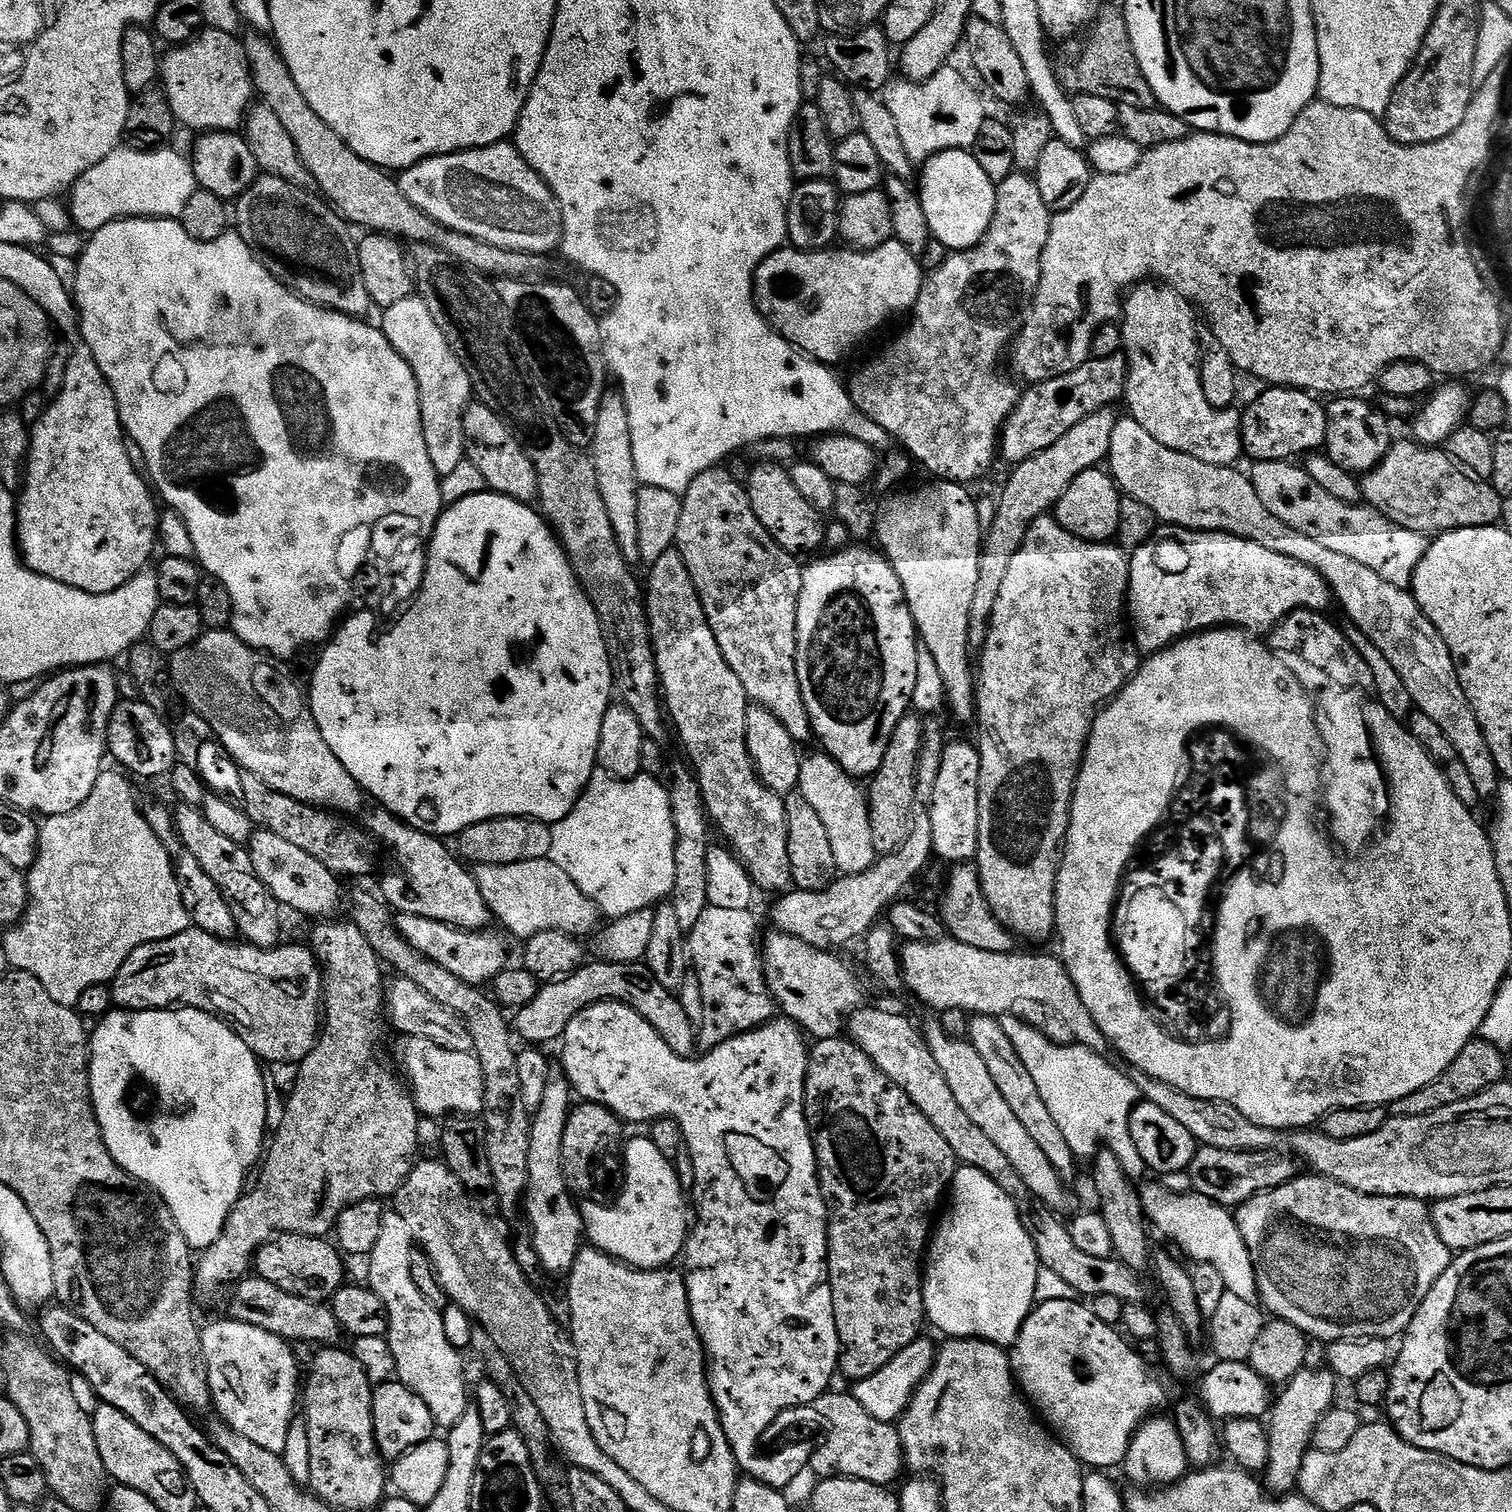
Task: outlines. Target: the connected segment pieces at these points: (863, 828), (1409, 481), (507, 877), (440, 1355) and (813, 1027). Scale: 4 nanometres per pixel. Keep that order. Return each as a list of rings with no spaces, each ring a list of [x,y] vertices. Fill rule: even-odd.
[[[816,750],[813,756],[805,755],[800,761],[798,791],[802,798],[806,798],[806,802],[810,802],[811,808],[818,814],[818,819],[825,824],[837,873],[846,876],[870,870],[870,866],[878,859],[874,850],[874,837],[870,835],[868,798],[865,789],[856,784],[859,783],[823,750]]]
[[[1397,439],[1388,453],[1371,470],[1363,473],[1360,491],[1369,508],[1377,508],[1382,515],[1390,518],[1406,530],[1414,530],[1423,536],[1435,538],[1442,532],[1453,532],[1455,528],[1481,528],[1487,524],[1495,525],[1504,511],[1504,500],[1493,490],[1491,483],[1479,479],[1460,467],[1447,451],[1440,446],[1417,444],[1415,439]]]
[[[550,859],[513,864],[478,864],[475,865],[474,875],[478,890],[482,890],[482,898],[486,898],[486,904],[498,924],[500,920],[499,927],[509,928],[514,935],[520,936],[521,941],[546,930],[568,932],[571,936],[584,938],[601,923],[602,913],[594,901],[586,898],[586,894],[574,886],[570,874],[554,866]]]
[[[394,1210],[385,1211],[382,1218],[382,1230],[378,1233],[378,1242],[374,1242],[374,1250],[368,1253],[367,1287],[382,1298],[388,1311],[387,1342],[392,1351],[395,1379],[405,1384],[430,1409],[433,1425],[447,1430],[458,1422],[458,1418],[470,1407],[470,1384],[465,1380],[461,1349],[455,1348],[446,1338],[443,1325],[443,1311],[430,1306],[426,1298],[422,1298],[422,1290],[414,1282],[414,1274],[410,1274],[410,1254],[414,1250],[414,1241],[410,1229],[402,1214]]]
[[[788,932],[769,933],[762,940],[762,959],[775,1007],[813,1041],[837,1039],[845,1031],[846,1018],[865,1003],[855,974],[831,951],[810,946]]]

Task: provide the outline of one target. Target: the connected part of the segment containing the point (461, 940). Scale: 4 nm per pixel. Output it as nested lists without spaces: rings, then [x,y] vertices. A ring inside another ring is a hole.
[[[399,913],[395,917],[394,925],[402,938],[418,950],[427,959],[432,959],[462,982],[475,986],[484,986],[496,979],[504,971],[508,960],[508,948],[499,936],[499,931],[481,930],[469,932],[462,928],[455,928],[442,922],[434,922],[430,918],[422,918],[418,914]]]

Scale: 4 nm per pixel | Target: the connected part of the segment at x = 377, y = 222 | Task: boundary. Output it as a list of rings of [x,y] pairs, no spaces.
[[[264,34],[248,35],[252,36],[243,37],[242,47],[244,61],[248,63],[248,72],[252,75],[252,86],[255,95],[266,106],[270,106],[270,110],[274,110],[274,114],[278,114],[282,126],[286,126],[286,134],[290,134],[294,146],[298,146],[298,158],[302,158],[306,170],[310,170],[313,185],[318,189],[319,195],[331,207],[335,208],[348,221],[349,225],[355,226],[357,229],[359,229],[358,227],[368,228],[364,230],[371,230],[376,234],[391,234],[393,237],[401,238],[406,242],[429,244],[446,254],[450,254],[450,258],[454,258],[460,264],[465,264],[470,270],[480,272],[483,276],[489,278],[523,280],[531,277],[531,272],[547,270],[549,260],[547,255],[506,250],[502,246],[482,242],[470,234],[452,232],[446,226],[439,224],[434,218],[427,216],[421,208],[414,206],[414,202],[410,202],[410,198],[406,198],[406,194],[402,194],[400,181],[395,175],[389,174],[385,169],[378,167],[377,164],[366,162],[358,154],[354,154],[354,150],[350,150],[348,143],[338,134],[334,134],[334,130],[330,130],[330,126],[326,126],[326,122],[322,122],[322,118],[318,118],[318,114],[314,114],[314,110],[310,106],[310,102],[306,102],[302,90],[298,90],[298,82],[294,82],[294,78],[275,43]]]

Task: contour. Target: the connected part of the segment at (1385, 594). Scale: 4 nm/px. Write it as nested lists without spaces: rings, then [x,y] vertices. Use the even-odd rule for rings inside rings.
[[[1131,418],[1117,419],[1110,434],[1106,468],[1116,481],[1116,487],[1127,499],[1142,502],[1142,506],[1150,506],[1157,521],[1165,525],[1191,528],[1197,532],[1225,532],[1243,540],[1258,542],[1258,546],[1266,546],[1266,550],[1274,550],[1274,554],[1286,554],[1286,558],[1294,558],[1296,562],[1310,566],[1310,570],[1318,570],[1318,574],[1322,574],[1322,578],[1331,588],[1335,603],[1344,607],[1347,619],[1355,628],[1362,630],[1362,634],[1366,634],[1366,638],[1370,638],[1370,642],[1374,642],[1374,646],[1378,646],[1378,650],[1386,654],[1390,666],[1398,670],[1415,709],[1426,714],[1441,727],[1450,744],[1454,746],[1456,756],[1469,771],[1481,801],[1491,801],[1495,797],[1500,785],[1497,764],[1490,753],[1489,743],[1482,734],[1481,726],[1478,725],[1477,716],[1466,698],[1465,691],[1462,690],[1454,658],[1446,642],[1442,642],[1442,634],[1438,634],[1430,618],[1426,618],[1409,589],[1390,586],[1390,582],[1385,582],[1382,574],[1370,570],[1370,566],[1362,566],[1362,562],[1354,562],[1354,558],[1346,558],[1346,554],[1338,554],[1322,546],[1322,542],[1317,542],[1314,538],[1298,534],[1294,526],[1286,526],[1282,518],[1266,510],[1262,498],[1258,498],[1258,490],[1254,490],[1251,479],[1245,473],[1243,476],[1242,473],[1235,472],[1237,469],[1232,466],[1210,466],[1206,462],[1198,462],[1198,458],[1190,458],[1190,454],[1170,450],[1170,446],[1162,446],[1158,438],[1150,438],[1150,434],[1146,434],[1146,430],[1142,430],[1142,426],[1138,426],[1138,422]]]

